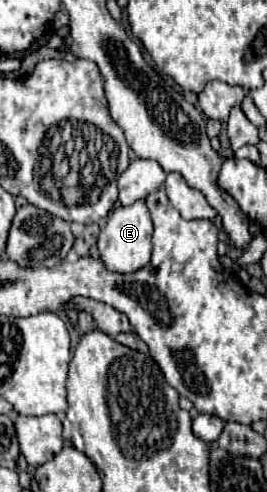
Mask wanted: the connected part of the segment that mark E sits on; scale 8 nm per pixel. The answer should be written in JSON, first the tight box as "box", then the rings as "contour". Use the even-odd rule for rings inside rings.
{"box":[97,200,153,274],"contour":[[[137,200],[131,206],[115,208],[107,218],[107,224],[101,230],[99,242],[97,242],[103,264],[119,274],[127,274],[143,268],[151,258],[151,248],[153,248],[151,236],[153,236],[153,220],[145,200]]]}

